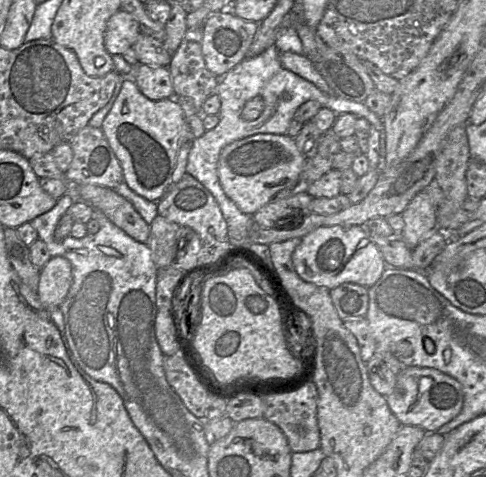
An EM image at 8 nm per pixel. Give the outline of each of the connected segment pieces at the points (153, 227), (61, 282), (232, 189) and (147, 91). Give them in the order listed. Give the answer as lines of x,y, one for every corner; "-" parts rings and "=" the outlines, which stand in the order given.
157,215
150,224
146,244
157,269
168,267
174,263
177,253
178,226
160,215
=
53,256
40,269
38,296
47,307
59,307
72,284
71,263
62,256
=
256,134
234,141
223,148
218,160
218,177
224,193
247,215
254,215
275,195
295,184
306,159
300,154
294,138
282,134
=
138,64
131,77
141,93
150,100
174,97
172,79
168,67

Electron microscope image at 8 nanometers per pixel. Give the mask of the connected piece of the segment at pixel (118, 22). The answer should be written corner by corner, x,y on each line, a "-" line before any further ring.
120,9
108,20
104,33
105,49
110,55
123,54
132,47
141,34
133,16

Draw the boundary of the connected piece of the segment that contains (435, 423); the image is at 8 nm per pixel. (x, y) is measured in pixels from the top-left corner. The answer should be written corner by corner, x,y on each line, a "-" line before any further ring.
406,366
396,376
393,391
386,396
391,412
402,425
420,427
426,433
439,430
454,419
463,407
461,384
434,368

